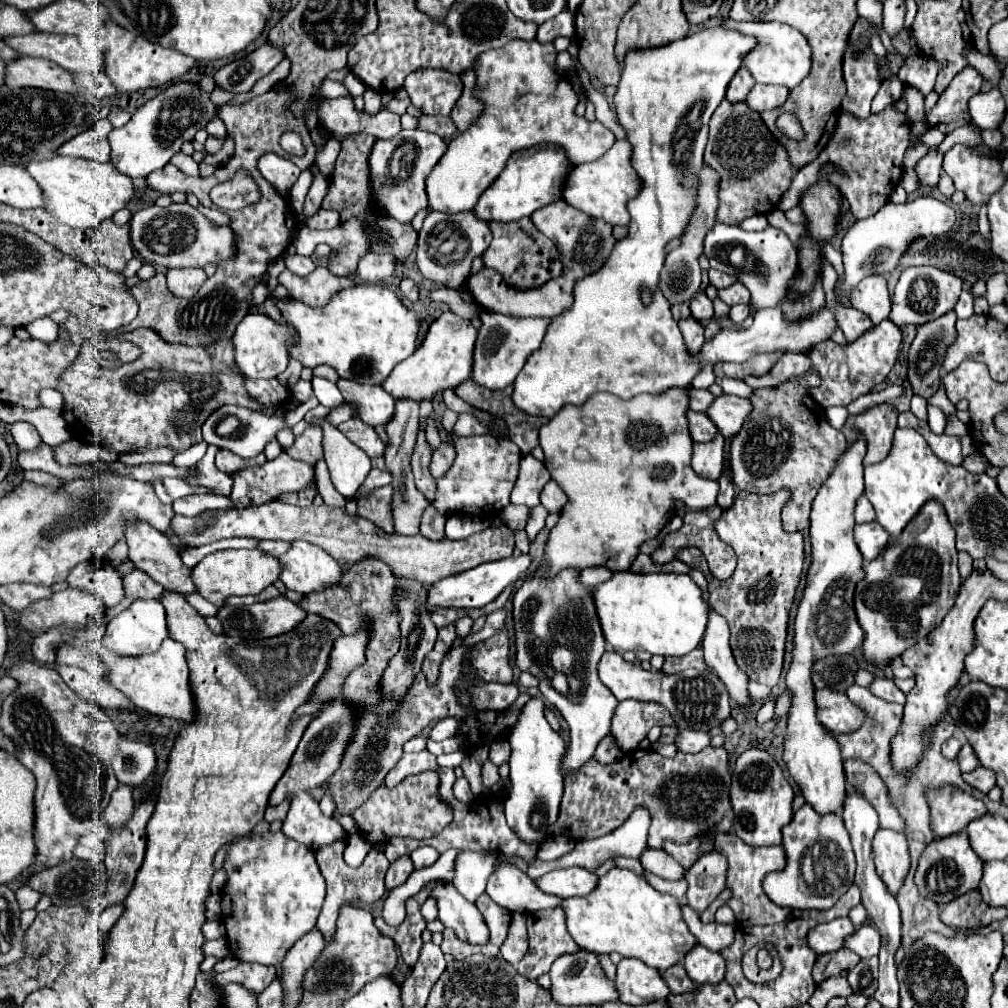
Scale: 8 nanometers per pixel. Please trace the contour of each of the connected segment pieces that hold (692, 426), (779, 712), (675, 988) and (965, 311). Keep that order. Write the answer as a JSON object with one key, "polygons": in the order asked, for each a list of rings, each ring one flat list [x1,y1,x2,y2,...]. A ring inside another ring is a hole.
{"polygons":[[[687,411,687,421,689,421,689,433,693,441,711,441,717,433,717,427,705,413,697,411]],[[787,689,779,695,777,699,777,707,775,707,775,717,783,717,787,711,789,711,789,705,793,701,793,693,789,693]],[[681,963,671,965,669,969,661,971,661,977,665,979,665,983,667,983,667,987,671,989,673,995,685,993,685,991,693,991,693,989,695,989,693,981,691,981,691,985,689,985,689,977,687,977,687,973,685,973,685,969,683,969]],[[965,289,961,293,961,297,959,297,959,301,957,301,957,305,955,305,953,311,957,313,959,319,969,319,973,315,973,295,971,295,971,291]]]}

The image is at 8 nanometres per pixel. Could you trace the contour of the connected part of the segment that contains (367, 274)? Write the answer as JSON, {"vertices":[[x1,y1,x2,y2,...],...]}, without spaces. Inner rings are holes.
{"vertices":[[369,253,365,255,353,277,361,279,361,281,371,281,371,283,377,283,377,281,383,281,387,277,391,277,395,271,395,261,393,257,387,257,387,255,377,255,377,253]]}

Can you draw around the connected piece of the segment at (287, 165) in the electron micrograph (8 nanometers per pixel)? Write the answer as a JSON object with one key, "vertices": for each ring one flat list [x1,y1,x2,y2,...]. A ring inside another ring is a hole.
{"vertices":[[263,153,263,157,259,159,259,171,265,175,267,181,277,185,277,189,281,189,281,193,285,193,287,197,289,189,293,187,293,183,301,173,301,169,295,163,279,157,277,153]]}

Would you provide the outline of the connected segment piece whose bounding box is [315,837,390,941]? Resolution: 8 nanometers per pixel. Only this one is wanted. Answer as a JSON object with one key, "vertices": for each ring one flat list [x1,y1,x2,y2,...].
{"vertices":[[345,837,339,839,339,841,333,841,329,845,323,845,315,851,315,859,319,863,319,869,327,881,327,895,325,895,325,903,323,903,323,909,319,913,319,919,317,919,317,927,323,931,325,935,325,941,329,941,329,937,333,935,333,925,337,921,337,909,345,903,353,903,355,899,361,899,361,901,377,901,383,893,385,893,385,883,383,883,383,877,385,877,385,871,389,867,390,862,387,860,384,852,371,849,364,859,364,863,355,869,355,867,349,867,343,859,343,851,345,851]]}

